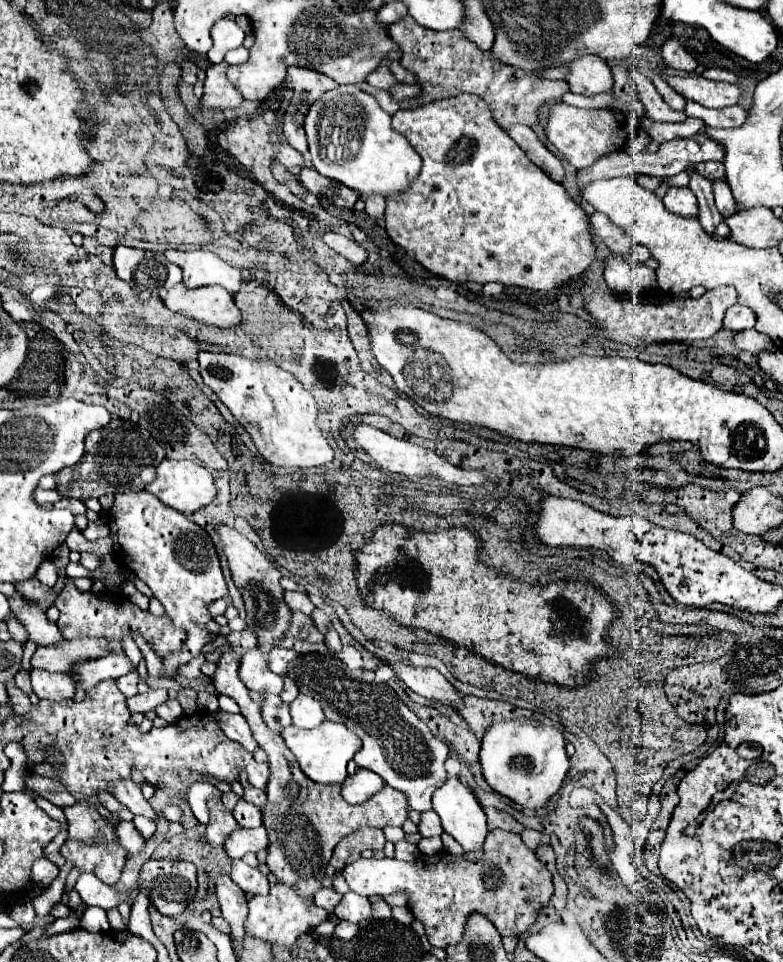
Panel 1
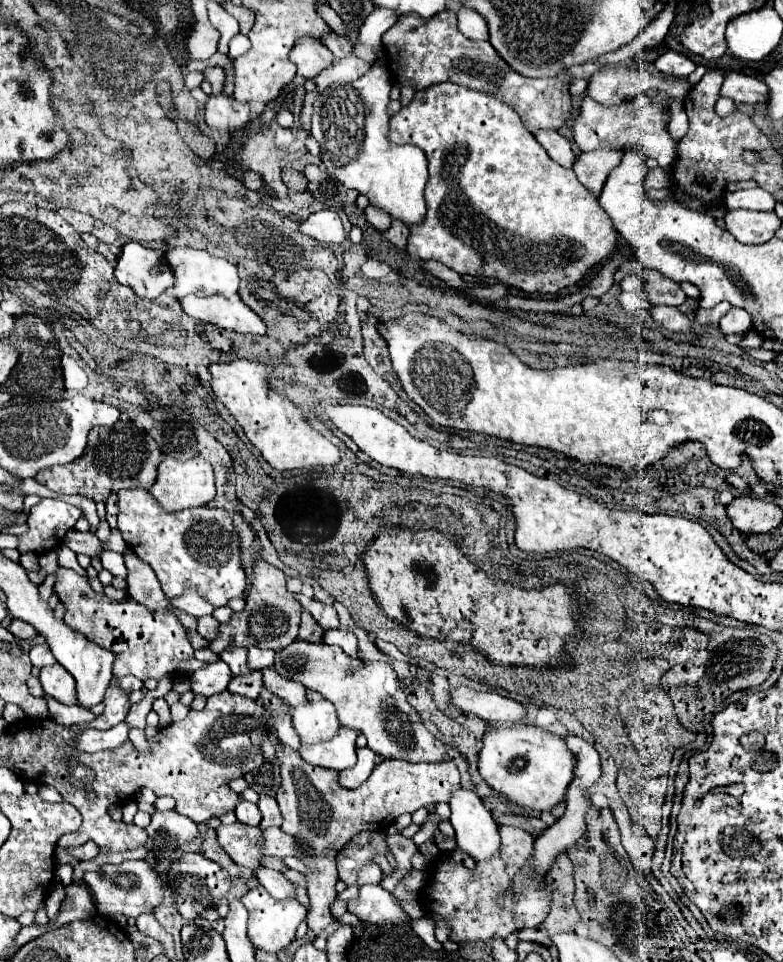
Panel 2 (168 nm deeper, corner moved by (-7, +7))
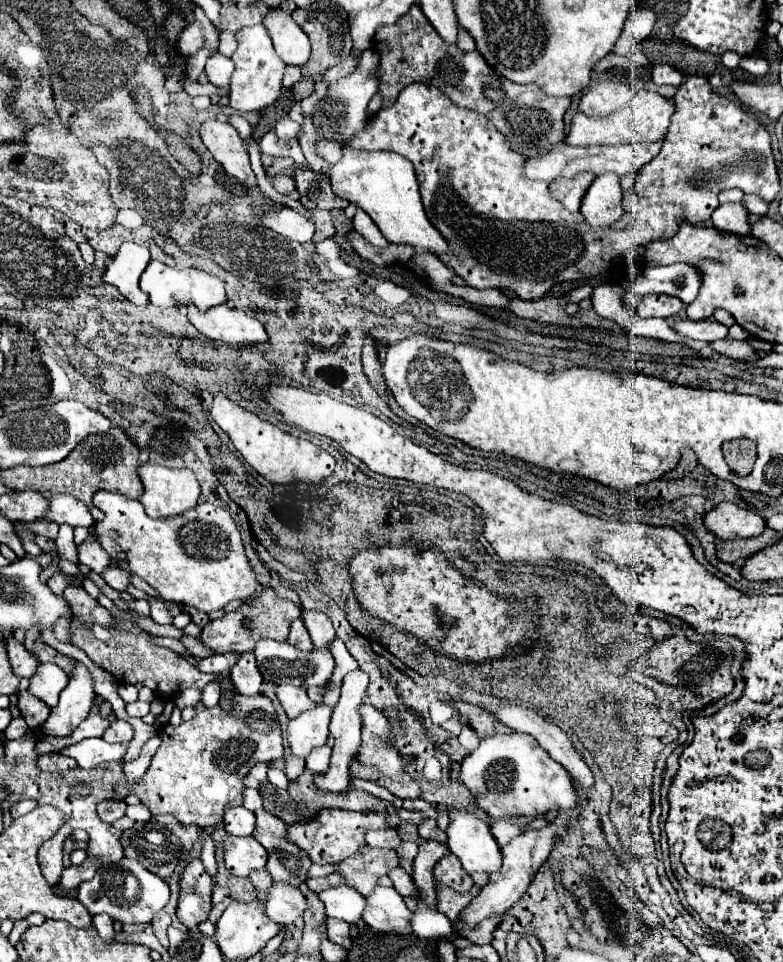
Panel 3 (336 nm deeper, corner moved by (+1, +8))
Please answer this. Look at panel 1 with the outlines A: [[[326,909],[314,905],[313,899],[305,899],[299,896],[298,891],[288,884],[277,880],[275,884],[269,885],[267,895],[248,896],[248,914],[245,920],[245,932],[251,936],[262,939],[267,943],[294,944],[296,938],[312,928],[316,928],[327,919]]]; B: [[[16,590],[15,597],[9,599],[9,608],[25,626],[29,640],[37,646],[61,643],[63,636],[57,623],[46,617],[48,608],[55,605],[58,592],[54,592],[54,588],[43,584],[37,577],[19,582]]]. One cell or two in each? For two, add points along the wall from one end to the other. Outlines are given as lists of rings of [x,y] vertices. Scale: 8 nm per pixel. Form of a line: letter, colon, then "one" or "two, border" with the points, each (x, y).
A: one
B: two, border (16, 593), (27, 602), (35, 604), (45, 611)

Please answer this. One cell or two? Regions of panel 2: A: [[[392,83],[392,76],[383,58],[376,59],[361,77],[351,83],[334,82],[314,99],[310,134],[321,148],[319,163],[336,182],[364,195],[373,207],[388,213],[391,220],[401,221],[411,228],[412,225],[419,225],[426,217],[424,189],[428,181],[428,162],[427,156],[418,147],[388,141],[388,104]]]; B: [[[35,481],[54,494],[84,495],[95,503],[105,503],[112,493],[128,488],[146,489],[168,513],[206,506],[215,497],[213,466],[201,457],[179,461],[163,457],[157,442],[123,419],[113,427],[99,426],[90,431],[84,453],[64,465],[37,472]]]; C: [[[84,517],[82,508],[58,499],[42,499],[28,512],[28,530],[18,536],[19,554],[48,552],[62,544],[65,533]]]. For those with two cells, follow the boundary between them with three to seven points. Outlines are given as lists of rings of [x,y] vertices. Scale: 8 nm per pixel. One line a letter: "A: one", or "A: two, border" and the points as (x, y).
A: one
B: two, border (163, 457), (158, 462), (156, 476), (148, 490)
C: one

